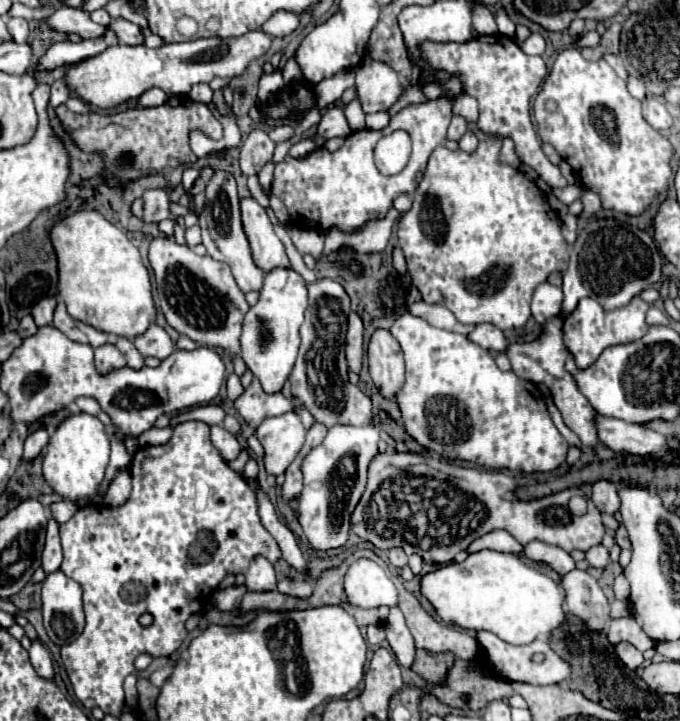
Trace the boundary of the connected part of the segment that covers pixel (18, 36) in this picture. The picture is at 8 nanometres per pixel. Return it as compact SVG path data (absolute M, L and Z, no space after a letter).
M9 18L7 20L7 30L9 30L13 42L17 42L17 44L27 42L27 34L29 34L27 20L23 20L23 18Z

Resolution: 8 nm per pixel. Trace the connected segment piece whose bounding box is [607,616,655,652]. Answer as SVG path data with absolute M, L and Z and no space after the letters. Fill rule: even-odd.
M633 616L611 620L607 636L611 644L619 644L625 640L625 642L631 642L635 648L639 648L641 652L655 646L655 642L649 636L645 636L645 632L641 632L641 626L633 620Z

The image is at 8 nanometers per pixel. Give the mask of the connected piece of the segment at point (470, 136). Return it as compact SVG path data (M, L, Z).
M467 132L467 134L459 140L459 148L461 148L463 152L467 152L467 154L473 154L473 152L477 150L477 144L479 144L479 140L477 140L477 136L475 136L473 132Z

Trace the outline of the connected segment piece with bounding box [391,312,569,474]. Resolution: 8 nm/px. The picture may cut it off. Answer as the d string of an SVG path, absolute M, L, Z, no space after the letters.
M409 312L399 316L391 328L391 334L401 344L407 366L407 380L401 392L397 392L397 404L403 412L403 424L407 434L413 436L419 446L441 454L447 460L465 460L491 470L511 472L551 472L561 466L569 450L565 438L555 428L543 394L533 382L519 380L515 372L503 372L497 368L489 350L469 342L463 334L439 330L427 324L423 318Z

